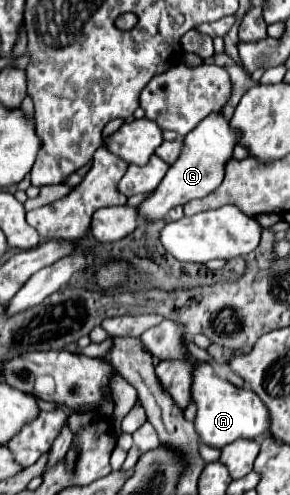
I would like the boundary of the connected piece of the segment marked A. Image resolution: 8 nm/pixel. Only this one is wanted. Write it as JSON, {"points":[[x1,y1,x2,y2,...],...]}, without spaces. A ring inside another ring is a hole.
{"points":[[207,362,197,364,195,382,191,386,193,400,197,404,195,430,199,438,213,448,223,448,235,440,255,440,271,430,271,416,267,406,249,388,237,388,229,380,217,376,215,368]]}

